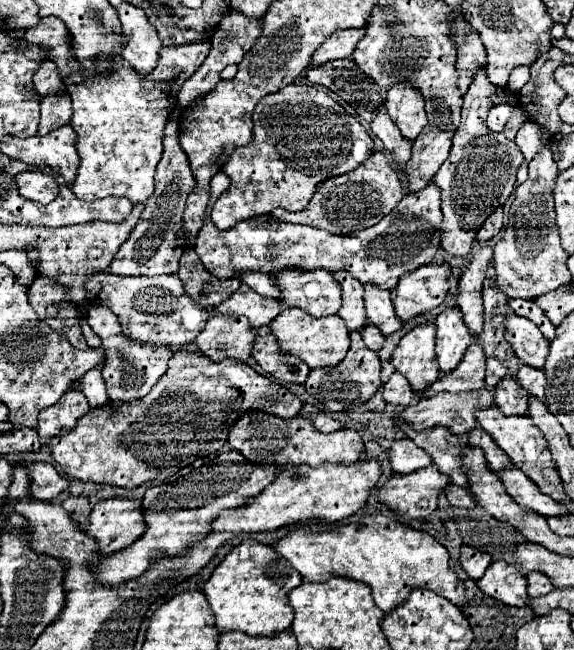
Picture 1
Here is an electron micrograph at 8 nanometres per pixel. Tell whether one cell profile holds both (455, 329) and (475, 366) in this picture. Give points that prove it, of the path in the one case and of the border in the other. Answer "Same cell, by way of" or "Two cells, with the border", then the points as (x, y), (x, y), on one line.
Two cells, with the border (440, 372), (450, 373), (454, 371), (463, 360), (469, 345), (475, 339)

